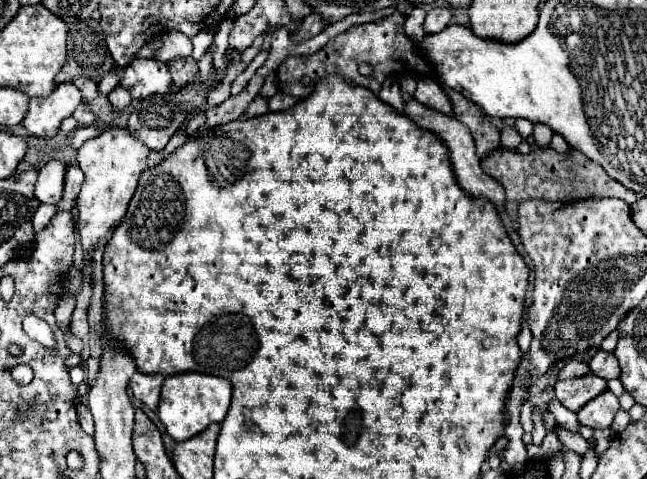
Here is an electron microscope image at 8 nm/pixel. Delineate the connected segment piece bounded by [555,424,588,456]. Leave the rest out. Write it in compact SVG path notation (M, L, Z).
M558 424L555 426L555 429L558 432L562 446L564 446L566 450L572 450L572 452L576 452L576 454L580 454L580 456L588 450L588 442L586 442L579 433L572 433Z

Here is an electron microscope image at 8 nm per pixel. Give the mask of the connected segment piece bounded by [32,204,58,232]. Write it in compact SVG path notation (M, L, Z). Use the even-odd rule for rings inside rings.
M40 206L38 210L36 210L36 214L34 214L34 218L32 218L32 224L34 224L34 230L38 232L38 230L42 230L48 222L50 222L50 218L56 214L56 206Z

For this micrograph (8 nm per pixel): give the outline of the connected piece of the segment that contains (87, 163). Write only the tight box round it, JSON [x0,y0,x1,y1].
[76,128,150,256]

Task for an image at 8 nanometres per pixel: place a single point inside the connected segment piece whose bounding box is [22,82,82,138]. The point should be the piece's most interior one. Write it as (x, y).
(44, 115)

